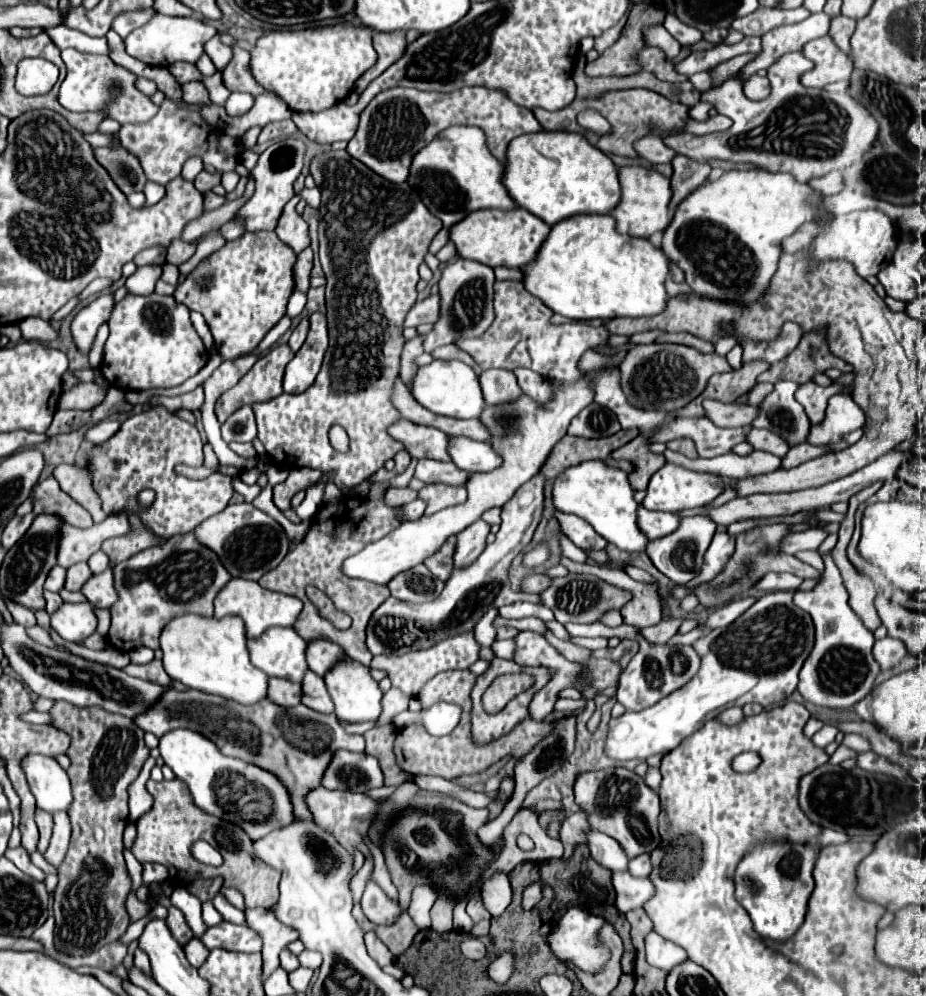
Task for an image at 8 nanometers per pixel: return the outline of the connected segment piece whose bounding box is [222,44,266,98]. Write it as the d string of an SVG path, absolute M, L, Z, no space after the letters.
M234 44L232 58L222 68L222 80L230 92L250 92L256 98L266 90L248 74L248 62L250 62L250 54L244 48Z

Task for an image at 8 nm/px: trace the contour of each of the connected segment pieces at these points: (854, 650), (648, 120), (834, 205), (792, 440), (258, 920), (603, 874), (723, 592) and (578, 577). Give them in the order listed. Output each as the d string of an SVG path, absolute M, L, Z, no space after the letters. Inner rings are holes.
M824 556L824 574L818 584L808 592L794 592L794 604L806 610L816 628L816 644L810 652L802 672L798 692L802 698L814 706L824 708L848 708L860 702L870 690L880 672L878 664L872 656L874 636L866 630L860 618L848 604L848 592L844 588L842 576L832 562L832 556ZM828 560L828 562L826 562ZM844 646L844 648L842 648Z
M630 88L630 90L612 90L612 92L604 92L600 94L598 98L574 98L574 102L562 110L556 110L556 112L548 112L548 110L542 110L542 108L534 108L532 110L536 120L542 124L544 130L572 130L572 132L582 132L588 142L592 146L596 146L598 150L602 150L604 154L620 154L620 156L638 156L634 154L634 140L646 136L646 134L652 134L648 130L650 124L654 124L656 128L664 128L664 130L680 130L684 126L684 120L688 118L688 108L678 104L678 102L670 102L668 98L664 98L662 94L656 94L652 90L646 90L646 88ZM586 108L594 108L598 110L608 122L610 122L610 132L600 136L596 132L590 132L590 130L582 130L576 122L576 116L578 112L586 110Z
M726 170L716 180L708 178L702 186L688 194L684 202L678 204L672 222L664 230L662 250L678 268L684 270L686 284L696 294L706 298L750 304L758 300L766 290L766 284L770 284L770 278L774 276L778 258L782 254L782 240L794 234L800 224L810 222L814 214L818 214L816 206L822 206L826 212L832 214L844 214L850 212L852 206L864 208L866 202L868 200L864 200L862 204L860 198L858 202L854 202L850 192L840 192L836 196L820 196L808 184L794 182L790 174L772 174L766 170Z
M778 382L776 390L760 404L760 414L752 424L754 428L766 428L786 438L790 448L804 444L812 426L802 404L798 404L794 398L796 388L798 384L794 382Z
M264 908L246 910L246 922L262 936L262 980L266 980L278 968L280 950L286 948L288 942L298 940L298 932L290 926L282 926L282 922L278 922L274 914Z
M578 844L576 850L574 850L574 856L570 860L552 858L552 860L540 862L538 868L540 868L542 880L548 880L550 886L554 888L554 892L556 892L554 900L550 902L550 908L554 912L564 914L564 910L568 906L578 906L584 912L602 916L606 922L610 922L616 928L616 932L620 934L620 938L624 942L624 956L622 956L622 962L620 962L622 972L632 974L632 970L634 970L634 946L630 944L630 924L626 922L624 914L618 914L618 910L614 910L614 888L612 888L612 882L610 882L610 870L606 870L604 866L600 866L598 862L594 862L590 858L586 844Z
M770 524L770 526L760 526L754 530L748 530L746 534L738 534L736 536L736 552L734 556L728 560L726 568L712 580L708 582L708 586L700 586L696 590L698 600L702 606L708 606L710 610L720 608L724 604L728 604L730 600L738 600L748 596L748 592L752 590L752 586L766 574L766 572L790 572L796 574L800 578L820 578L820 572L800 560L796 560L794 556L786 556L786 554L778 554L778 544L780 538L788 534L788 526L786 524Z
M568 574L564 578L554 578L552 584L540 592L540 600L542 604L546 604L556 620L546 622L545 625L550 629L554 635L566 642L574 642L578 646L586 646L590 648L591 651L595 651L596 648L602 648L608 644L606 638L571 638L571 636L566 632L566 629L562 624L566 622L580 622L580 624L588 624L588 622L598 622L600 616L606 612L606 610L620 610L628 600L632 598L630 592L622 590L622 588L616 588L616 586L610 586L594 576L586 576L586 574ZM560 622L560 623L559 623Z

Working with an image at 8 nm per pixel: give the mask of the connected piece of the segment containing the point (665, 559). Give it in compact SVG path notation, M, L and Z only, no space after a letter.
M702 516L682 518L680 520L680 526L672 534L648 542L646 554L654 562L654 566L664 576L668 576L674 584L686 584L686 582L690 582L700 572L702 562L704 562L704 552L710 546L710 540L714 536L714 530L716 528L714 528L712 522L708 522L708 518L702 518Z

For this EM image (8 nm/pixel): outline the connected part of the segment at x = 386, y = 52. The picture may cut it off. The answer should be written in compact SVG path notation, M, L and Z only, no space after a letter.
M406 30L374 32L374 34L376 34L374 44L378 52L378 62L356 82L356 88L354 88L356 94L362 94L374 78L378 78L388 66L392 66L406 52Z

